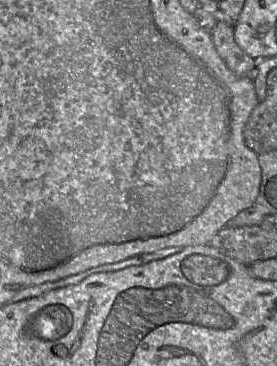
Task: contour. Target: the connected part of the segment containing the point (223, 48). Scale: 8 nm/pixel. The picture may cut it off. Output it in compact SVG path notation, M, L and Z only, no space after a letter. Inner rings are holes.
M218 21L211 34L215 48L227 67L236 75L250 77L254 81L258 61L248 56L236 43L234 26Z

